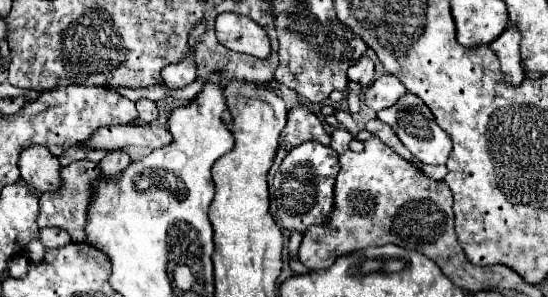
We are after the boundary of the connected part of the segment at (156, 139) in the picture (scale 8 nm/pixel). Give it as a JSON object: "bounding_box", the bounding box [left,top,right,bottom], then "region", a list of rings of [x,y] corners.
{"bounding_box":[81,124,173,150],"region":[[[145,124],[145,126],[107,126],[101,132],[97,132],[85,146],[81,148],[105,148],[105,150],[115,150],[115,148],[127,148],[127,146],[141,146],[141,148],[163,148],[173,142],[171,132],[165,126],[155,126],[155,124]]]}

